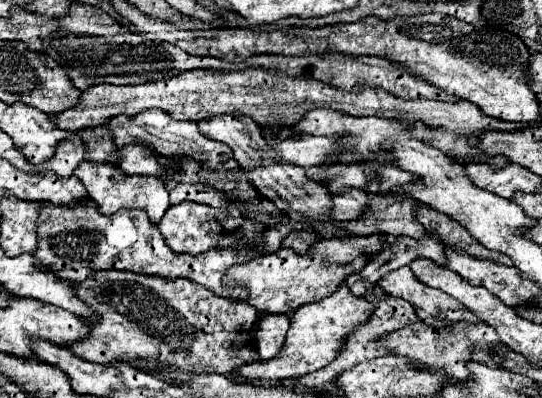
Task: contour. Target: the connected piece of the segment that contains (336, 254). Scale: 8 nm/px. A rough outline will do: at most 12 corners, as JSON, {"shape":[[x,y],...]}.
{"shape":[[385,235],[321,239],[225,273],[259,313],[329,297]]}

